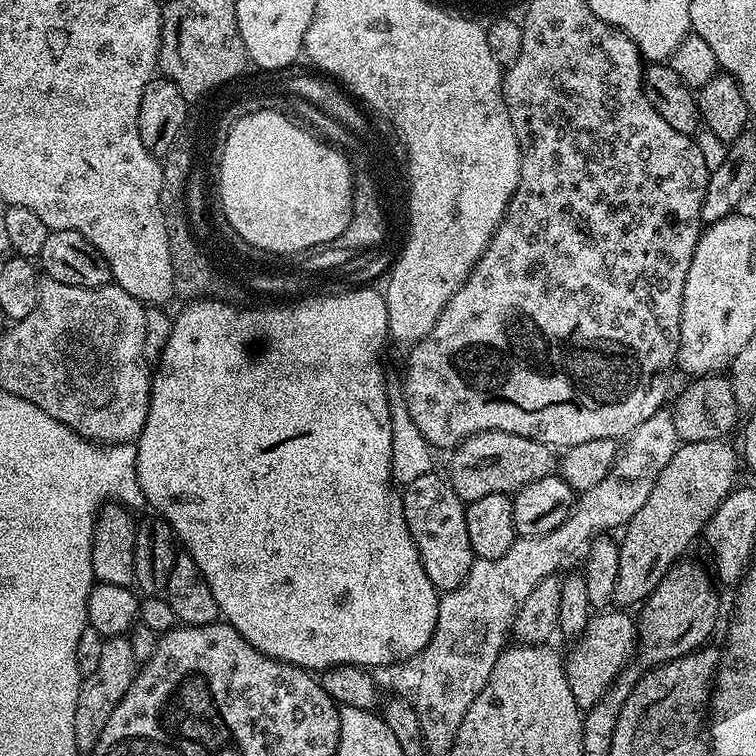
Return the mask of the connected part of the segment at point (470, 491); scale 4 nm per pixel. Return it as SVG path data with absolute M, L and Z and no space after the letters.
M479 432L451 449L446 479L458 498L471 502L486 494L516 494L520 488L549 475L554 468L553 449L540 440L509 432Z

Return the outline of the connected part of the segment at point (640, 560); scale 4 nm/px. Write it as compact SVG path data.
M721 438L681 443L674 458L666 462L666 470L658 474L658 482L654 482L650 498L646 498L642 510L638 510L623 529L624 540L619 541L620 577L614 597L617 605L639 605L647 600L658 582L662 582L664 575L683 557L680 555L698 540L720 503L733 491L738 452L728 442Z

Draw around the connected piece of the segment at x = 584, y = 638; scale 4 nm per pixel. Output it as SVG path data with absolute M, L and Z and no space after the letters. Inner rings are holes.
M604 610L593 615L587 628L580 633L576 644L569 650L564 660L564 673L570 682L570 690L581 710L593 708L606 694L606 690L616 683L620 673L629 667L636 651L637 621L627 616L627 611Z

